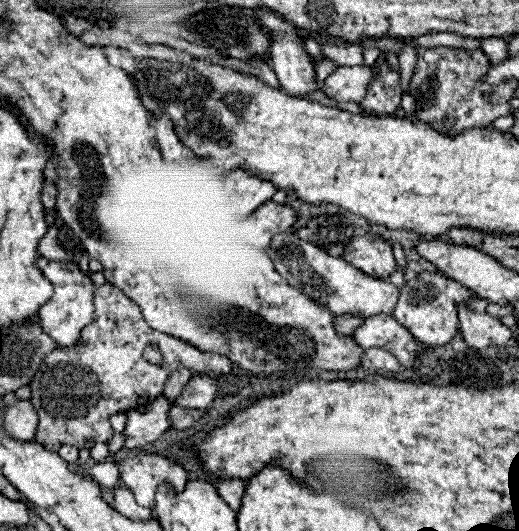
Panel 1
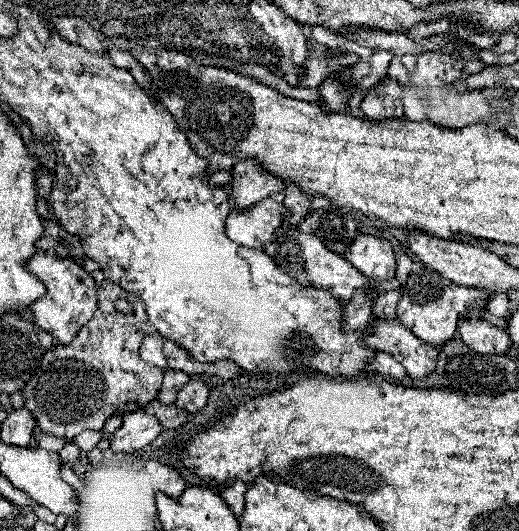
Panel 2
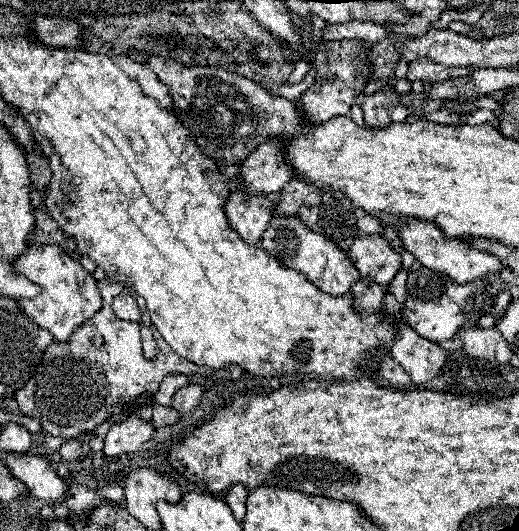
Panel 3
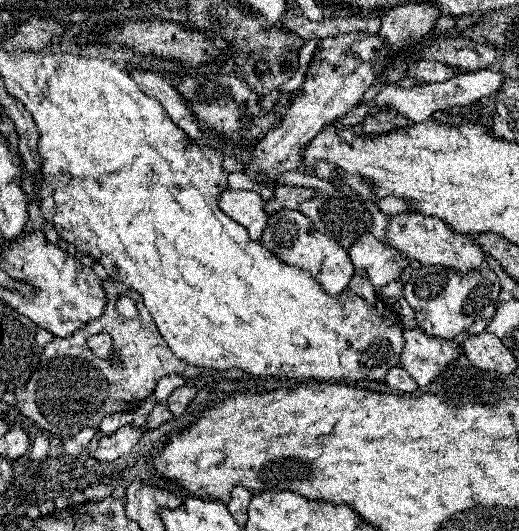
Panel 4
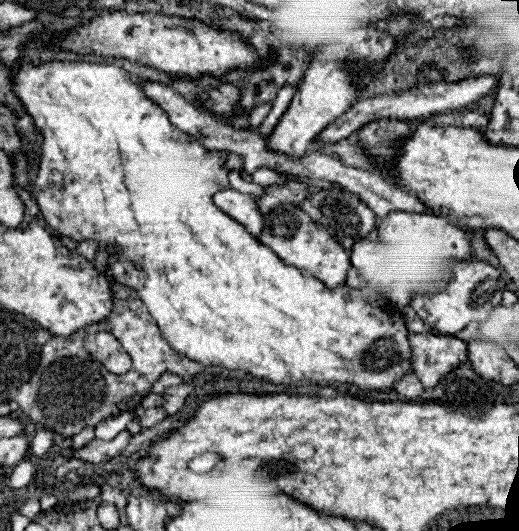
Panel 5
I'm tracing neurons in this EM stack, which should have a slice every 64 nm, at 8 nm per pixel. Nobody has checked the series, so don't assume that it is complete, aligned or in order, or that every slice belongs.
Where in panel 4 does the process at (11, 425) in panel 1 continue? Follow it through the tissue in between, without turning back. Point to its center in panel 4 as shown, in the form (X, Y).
(14, 446)

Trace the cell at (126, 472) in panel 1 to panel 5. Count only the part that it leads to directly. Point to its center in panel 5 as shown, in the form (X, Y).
(150, 519)

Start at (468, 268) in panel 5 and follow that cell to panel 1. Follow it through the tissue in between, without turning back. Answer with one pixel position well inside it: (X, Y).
(429, 305)

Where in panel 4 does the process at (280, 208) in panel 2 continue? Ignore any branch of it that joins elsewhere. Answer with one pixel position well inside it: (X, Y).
(246, 207)

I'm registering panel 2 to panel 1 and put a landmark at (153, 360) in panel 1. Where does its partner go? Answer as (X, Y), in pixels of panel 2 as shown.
(153, 360)

